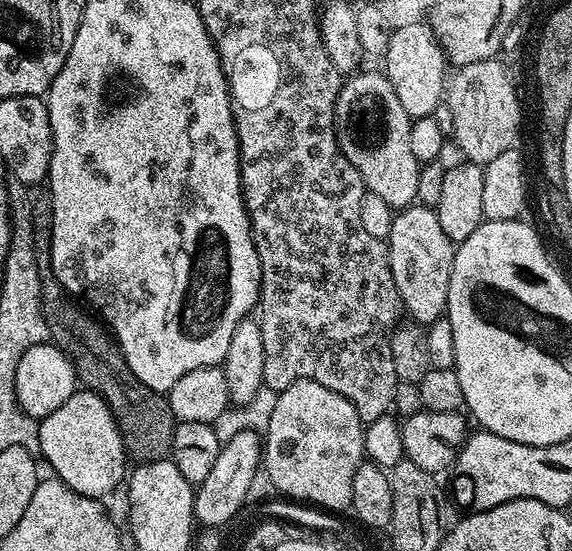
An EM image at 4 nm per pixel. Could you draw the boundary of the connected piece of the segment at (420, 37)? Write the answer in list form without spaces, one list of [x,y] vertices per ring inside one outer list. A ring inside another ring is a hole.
[[[427,22],[411,23],[405,28],[391,32],[389,47],[382,56],[383,74],[387,75],[394,93],[398,93],[398,101],[402,101],[402,109],[413,119],[426,119],[441,106],[446,95],[446,60],[444,50],[432,36],[432,28]]]

